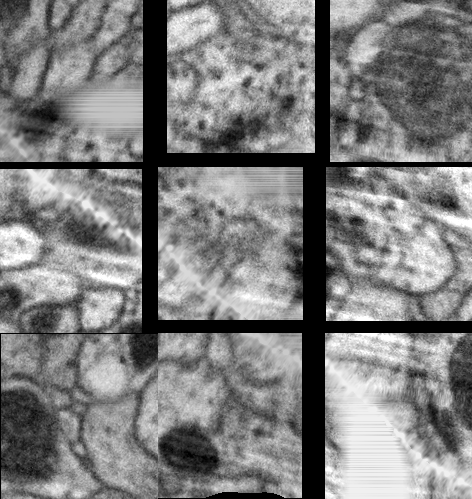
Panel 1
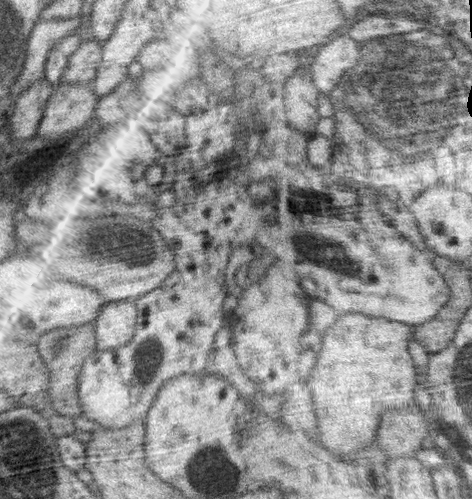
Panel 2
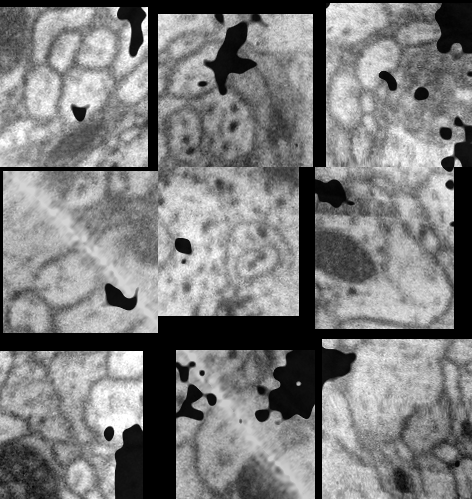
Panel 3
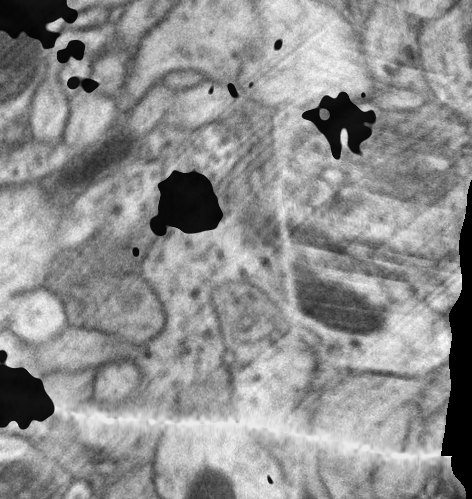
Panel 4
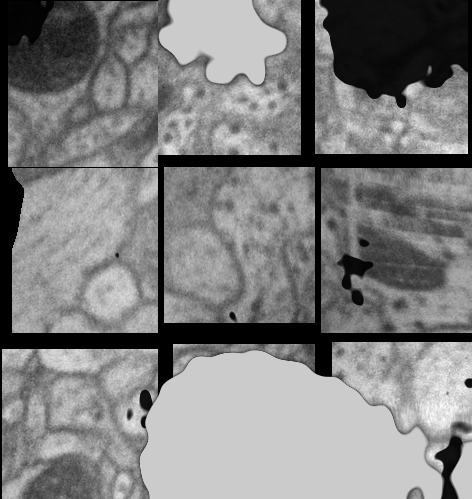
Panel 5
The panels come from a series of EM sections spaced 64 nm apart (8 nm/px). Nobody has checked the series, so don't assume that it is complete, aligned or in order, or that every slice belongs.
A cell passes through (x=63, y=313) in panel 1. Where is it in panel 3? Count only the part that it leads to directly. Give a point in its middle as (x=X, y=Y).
(x=72, y=374)

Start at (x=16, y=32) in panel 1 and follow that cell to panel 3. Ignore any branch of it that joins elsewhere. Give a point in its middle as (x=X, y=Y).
(x=54, y=20)

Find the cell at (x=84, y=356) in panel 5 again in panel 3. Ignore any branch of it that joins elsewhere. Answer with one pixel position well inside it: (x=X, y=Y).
(x=28, y=313)

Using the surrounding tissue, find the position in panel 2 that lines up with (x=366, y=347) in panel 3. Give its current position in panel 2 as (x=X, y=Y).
(x=334, y=334)

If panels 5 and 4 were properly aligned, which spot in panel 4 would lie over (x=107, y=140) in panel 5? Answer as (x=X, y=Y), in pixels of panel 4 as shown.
(x=39, y=170)

